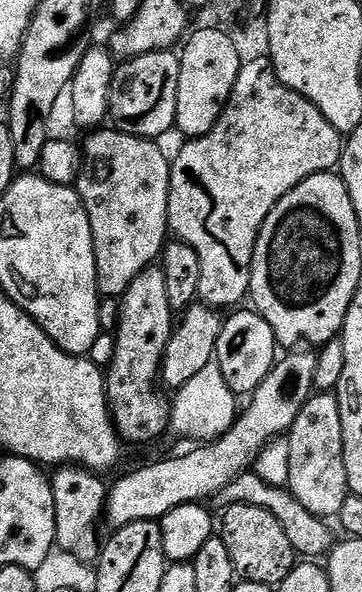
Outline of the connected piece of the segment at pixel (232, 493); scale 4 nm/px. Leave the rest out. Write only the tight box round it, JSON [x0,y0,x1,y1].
[214,469,334,560]

